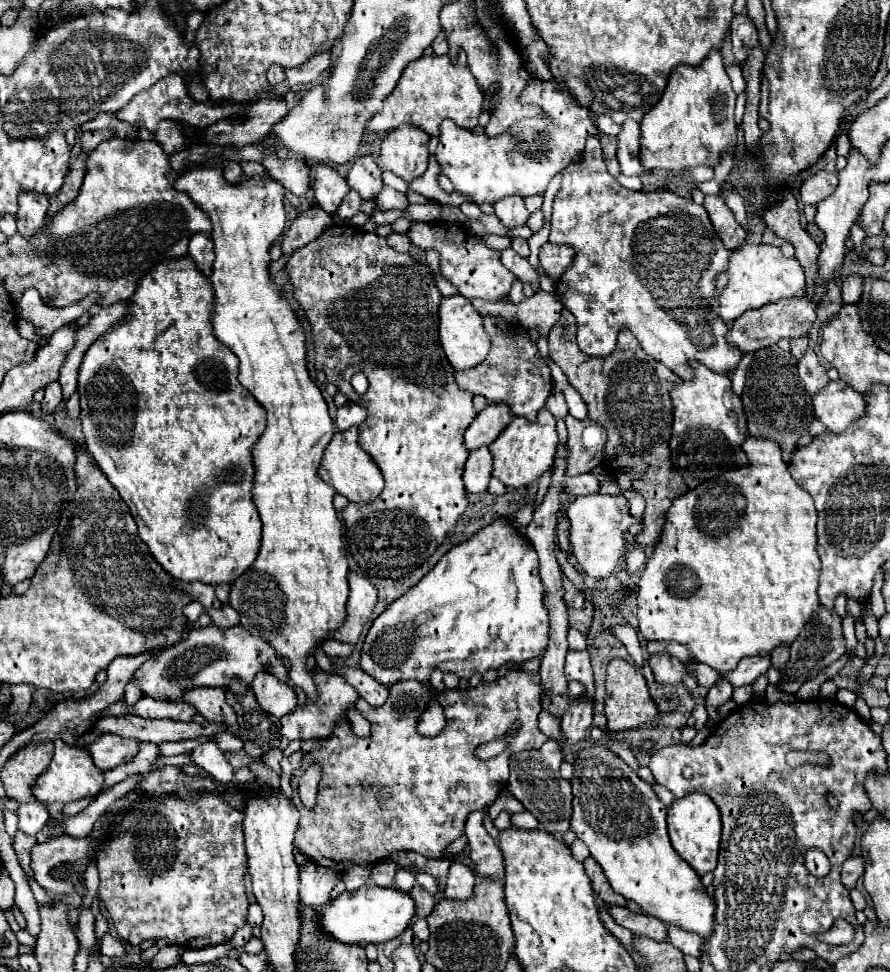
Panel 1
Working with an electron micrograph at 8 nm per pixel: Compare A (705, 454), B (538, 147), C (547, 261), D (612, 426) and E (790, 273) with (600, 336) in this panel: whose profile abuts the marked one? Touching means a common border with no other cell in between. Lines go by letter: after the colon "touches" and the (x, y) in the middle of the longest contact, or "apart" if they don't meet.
A: touches (707, 367)
B: touches (582, 153)
C: touches (572, 257)
D: touches (616, 343)
E: touches (716, 313)

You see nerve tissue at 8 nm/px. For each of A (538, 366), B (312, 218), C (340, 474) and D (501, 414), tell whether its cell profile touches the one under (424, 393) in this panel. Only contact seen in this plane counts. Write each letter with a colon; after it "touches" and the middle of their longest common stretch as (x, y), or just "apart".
A: touches (459, 385)
B: touches (311, 240)
C: touches (375, 465)
D: touches (465, 432)

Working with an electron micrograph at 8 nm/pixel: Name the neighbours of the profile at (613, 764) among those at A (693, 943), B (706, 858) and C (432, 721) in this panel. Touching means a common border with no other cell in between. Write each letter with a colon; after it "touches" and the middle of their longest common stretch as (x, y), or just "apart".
A: touches (686, 930)
B: touches (675, 849)
C: apart

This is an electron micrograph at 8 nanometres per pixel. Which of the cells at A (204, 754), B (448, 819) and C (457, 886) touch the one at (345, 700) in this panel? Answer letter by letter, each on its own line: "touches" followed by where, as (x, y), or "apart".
A: apart
B: touches (334, 729)
C: apart

